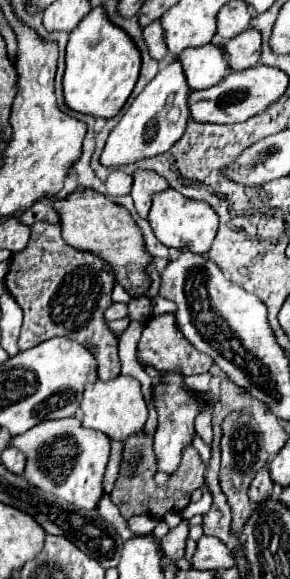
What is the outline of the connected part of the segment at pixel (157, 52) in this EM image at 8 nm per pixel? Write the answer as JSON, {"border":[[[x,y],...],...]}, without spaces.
{"border":[[[152,22],[150,26],[146,26],[142,30],[142,38],[144,38],[144,42],[148,46],[148,52],[150,52],[150,56],[154,60],[162,60],[168,54],[166,44],[164,44],[164,36],[162,36],[160,22]]]}

